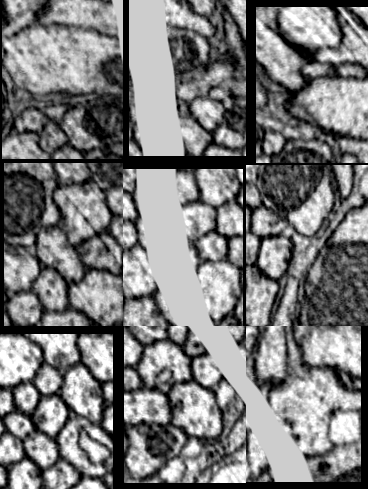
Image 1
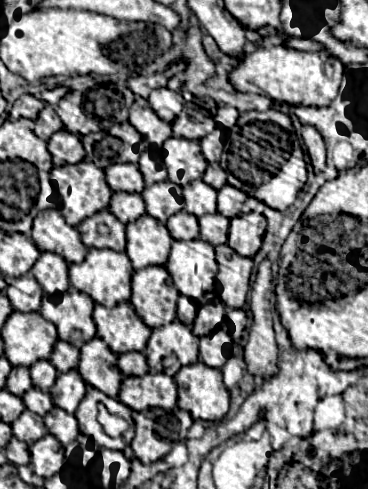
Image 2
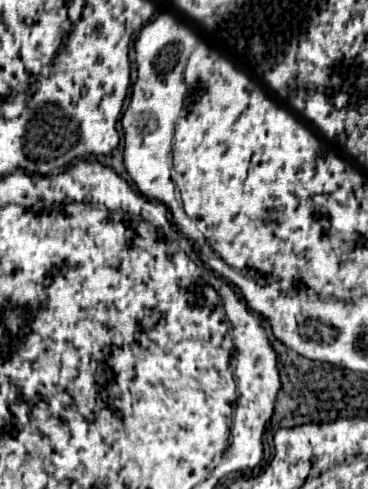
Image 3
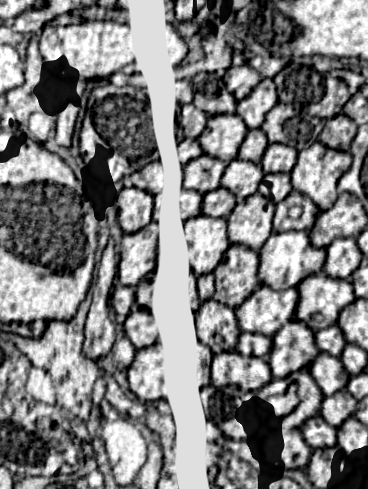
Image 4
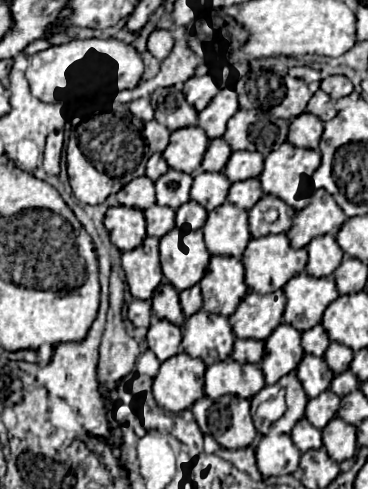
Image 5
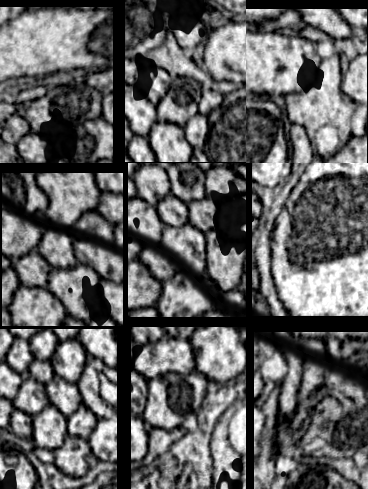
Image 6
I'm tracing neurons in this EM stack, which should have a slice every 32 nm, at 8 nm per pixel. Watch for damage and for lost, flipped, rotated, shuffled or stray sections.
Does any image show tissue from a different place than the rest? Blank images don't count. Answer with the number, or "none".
3

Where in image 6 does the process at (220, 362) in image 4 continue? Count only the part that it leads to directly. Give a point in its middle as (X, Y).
(174, 355)

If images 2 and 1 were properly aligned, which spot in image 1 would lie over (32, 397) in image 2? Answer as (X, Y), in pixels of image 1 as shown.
(14, 420)

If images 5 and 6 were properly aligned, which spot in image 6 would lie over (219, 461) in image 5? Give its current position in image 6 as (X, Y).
(183, 439)

